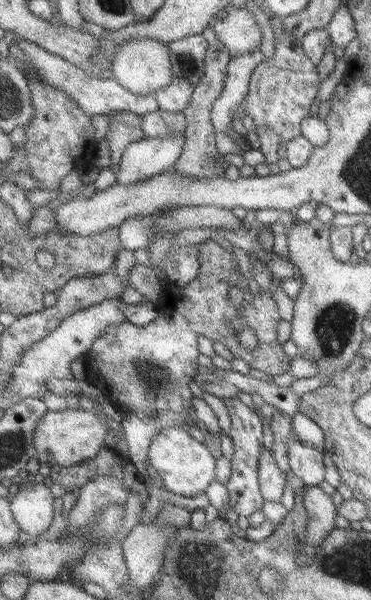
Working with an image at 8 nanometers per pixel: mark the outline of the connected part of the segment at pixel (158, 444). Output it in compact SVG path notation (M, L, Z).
M169 427L158 431L148 449L148 458L163 485L176 495L194 497L198 493L205 493L210 484L216 481L216 457L210 453L204 442L196 441L188 433L188 429L184 431Z

